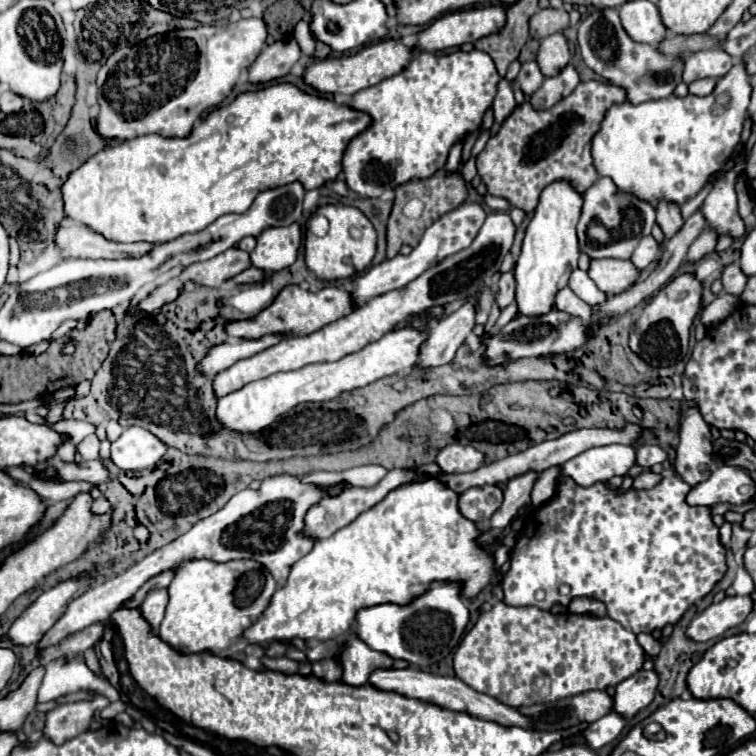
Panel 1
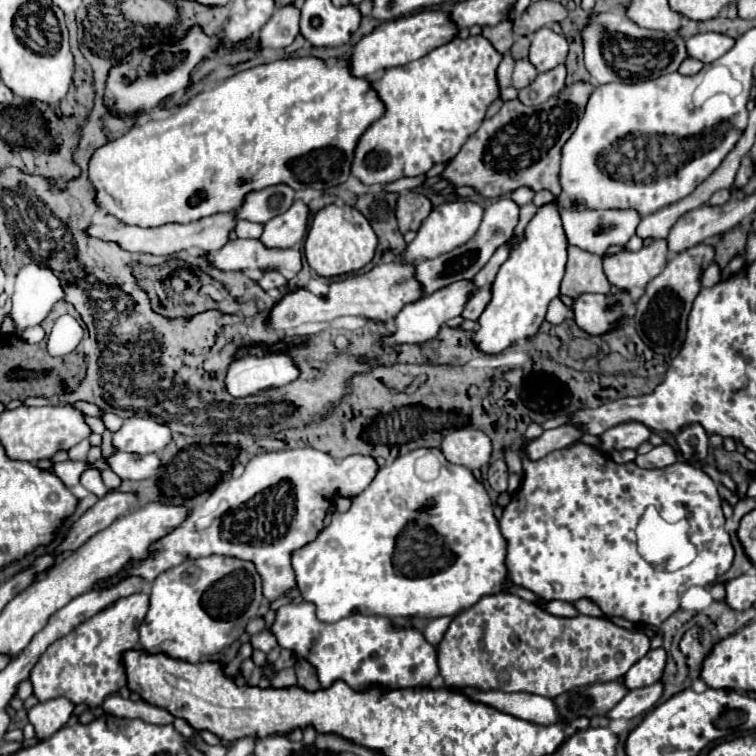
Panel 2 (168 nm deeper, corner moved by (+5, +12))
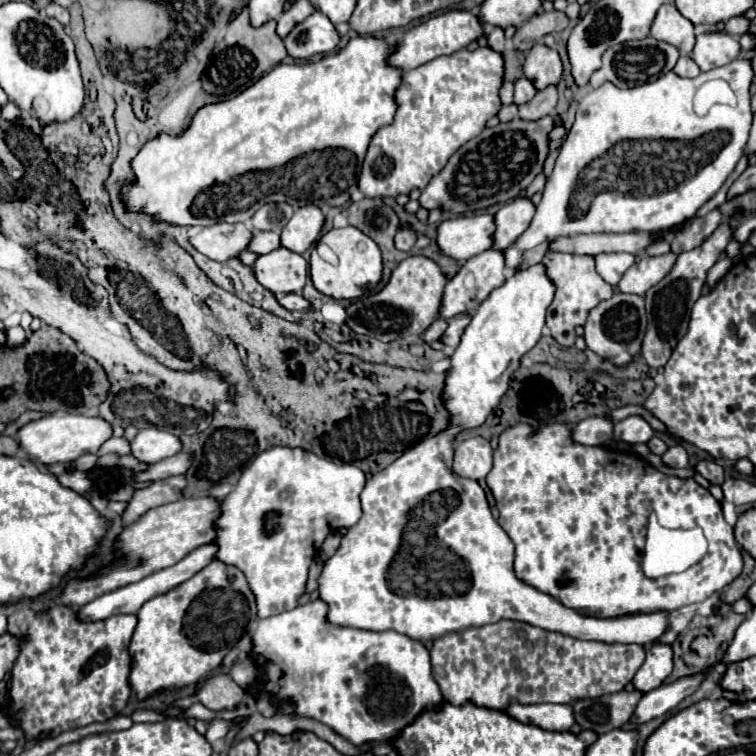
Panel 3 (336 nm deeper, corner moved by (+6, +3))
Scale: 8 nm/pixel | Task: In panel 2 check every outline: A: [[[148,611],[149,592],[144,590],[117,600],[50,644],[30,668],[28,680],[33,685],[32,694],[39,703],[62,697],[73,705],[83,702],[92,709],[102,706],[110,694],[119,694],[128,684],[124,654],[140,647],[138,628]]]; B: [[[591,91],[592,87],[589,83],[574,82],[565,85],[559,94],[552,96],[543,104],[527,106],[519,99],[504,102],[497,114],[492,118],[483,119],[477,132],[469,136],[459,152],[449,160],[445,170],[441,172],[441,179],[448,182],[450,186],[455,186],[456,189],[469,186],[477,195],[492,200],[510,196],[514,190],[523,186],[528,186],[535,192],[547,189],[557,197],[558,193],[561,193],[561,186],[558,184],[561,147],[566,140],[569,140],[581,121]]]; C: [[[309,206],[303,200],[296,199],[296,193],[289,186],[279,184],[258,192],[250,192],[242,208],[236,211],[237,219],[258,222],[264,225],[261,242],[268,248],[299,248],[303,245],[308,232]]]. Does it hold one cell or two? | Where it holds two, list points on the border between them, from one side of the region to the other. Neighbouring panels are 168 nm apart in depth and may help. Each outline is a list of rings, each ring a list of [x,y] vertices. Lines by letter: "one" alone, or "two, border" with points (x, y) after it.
A: one
B: one
C: two, border (296, 199), (285, 211), (275, 215), (264, 225)

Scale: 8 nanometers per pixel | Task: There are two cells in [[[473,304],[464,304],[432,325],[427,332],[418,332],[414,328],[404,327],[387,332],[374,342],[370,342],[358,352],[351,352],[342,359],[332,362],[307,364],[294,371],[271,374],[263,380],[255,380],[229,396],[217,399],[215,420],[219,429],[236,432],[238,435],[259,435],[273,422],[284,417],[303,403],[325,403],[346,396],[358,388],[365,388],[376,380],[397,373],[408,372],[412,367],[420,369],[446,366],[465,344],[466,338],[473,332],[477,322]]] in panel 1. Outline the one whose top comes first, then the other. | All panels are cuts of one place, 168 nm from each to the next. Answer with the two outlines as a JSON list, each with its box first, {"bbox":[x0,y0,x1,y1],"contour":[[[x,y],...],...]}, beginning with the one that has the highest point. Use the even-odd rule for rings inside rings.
[{"bbox":[415,304,476,369],"contour":[[[464,304],[432,325],[427,331],[426,340],[420,345],[415,367],[427,369],[450,364],[458,348],[465,344],[464,341],[473,332],[476,315],[473,304]]]},{"bbox":[215,328,427,435],"contour":[[[400,328],[387,332],[379,340],[370,342],[358,352],[351,352],[340,360],[307,364],[299,370],[278,372],[263,380],[255,380],[229,396],[217,399],[215,420],[220,430],[236,432],[238,435],[259,435],[277,419],[303,403],[332,401],[358,388],[365,388],[385,376],[408,372],[415,367],[420,345],[426,337],[427,332]]]}]

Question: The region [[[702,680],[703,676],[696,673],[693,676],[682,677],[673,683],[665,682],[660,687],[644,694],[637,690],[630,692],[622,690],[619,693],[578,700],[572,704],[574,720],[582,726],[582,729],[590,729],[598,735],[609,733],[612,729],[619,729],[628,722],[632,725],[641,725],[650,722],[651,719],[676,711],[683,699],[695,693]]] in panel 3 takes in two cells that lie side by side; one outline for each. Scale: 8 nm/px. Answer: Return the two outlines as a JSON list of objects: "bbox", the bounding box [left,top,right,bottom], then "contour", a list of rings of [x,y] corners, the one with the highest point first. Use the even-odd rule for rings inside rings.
[{"bbox":[629,673,703,725],"contour":[[[696,673],[693,676],[682,677],[673,683],[665,682],[660,687],[642,694],[629,722],[632,725],[641,725],[676,711],[683,699],[695,693],[702,680],[703,676]]]},{"bbox":[573,691,642,735],"contour":[[[619,691],[597,698],[573,702],[574,720],[582,729],[590,729],[602,735],[619,729],[629,722],[633,711],[642,698],[641,691]]]}]

